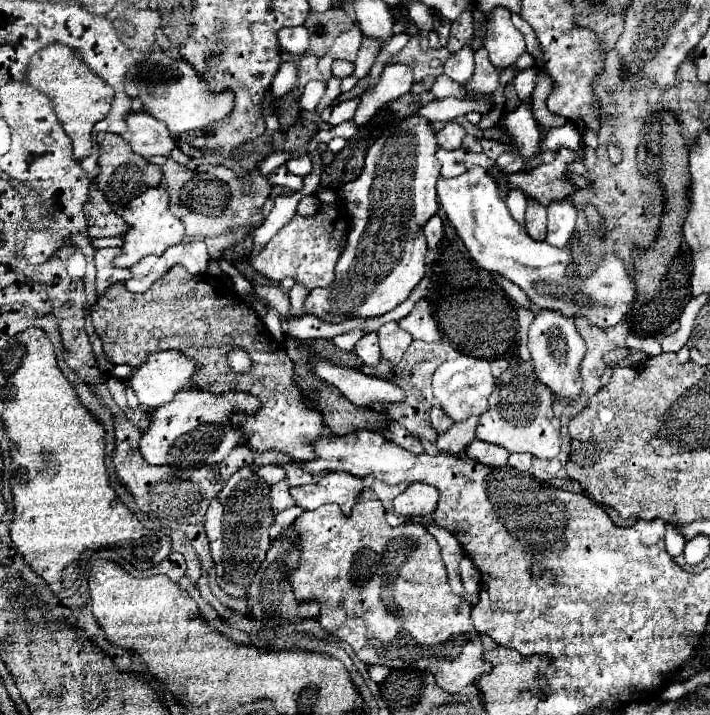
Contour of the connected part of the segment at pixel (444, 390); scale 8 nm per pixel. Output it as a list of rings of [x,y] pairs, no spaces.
[[[459,356],[455,360],[443,362],[433,376],[433,396],[435,404],[453,420],[463,422],[471,416],[481,416],[489,410],[489,396],[495,388],[495,380],[491,376],[491,368],[487,360],[473,358],[473,356]]]

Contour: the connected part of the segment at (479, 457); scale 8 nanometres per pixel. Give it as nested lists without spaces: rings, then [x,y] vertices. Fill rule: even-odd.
[[[477,440],[473,442],[473,446],[469,446],[469,450],[465,454],[471,460],[475,460],[483,466],[491,466],[491,468],[505,466],[507,458],[509,458],[507,450],[501,450],[499,446],[489,446],[489,444],[483,444],[483,442],[477,442]]]

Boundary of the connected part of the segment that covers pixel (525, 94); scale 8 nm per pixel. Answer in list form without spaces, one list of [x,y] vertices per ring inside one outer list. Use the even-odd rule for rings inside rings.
[[[533,68],[521,70],[517,74],[517,78],[515,78],[515,90],[517,90],[519,100],[529,100],[531,98],[533,88],[535,88],[535,82],[537,82],[537,72]]]

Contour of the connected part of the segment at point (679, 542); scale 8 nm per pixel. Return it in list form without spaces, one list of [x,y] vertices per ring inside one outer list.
[[[671,534],[667,536],[667,554],[669,556],[679,556],[683,554],[683,548],[685,548],[685,540],[679,536],[679,534]]]

